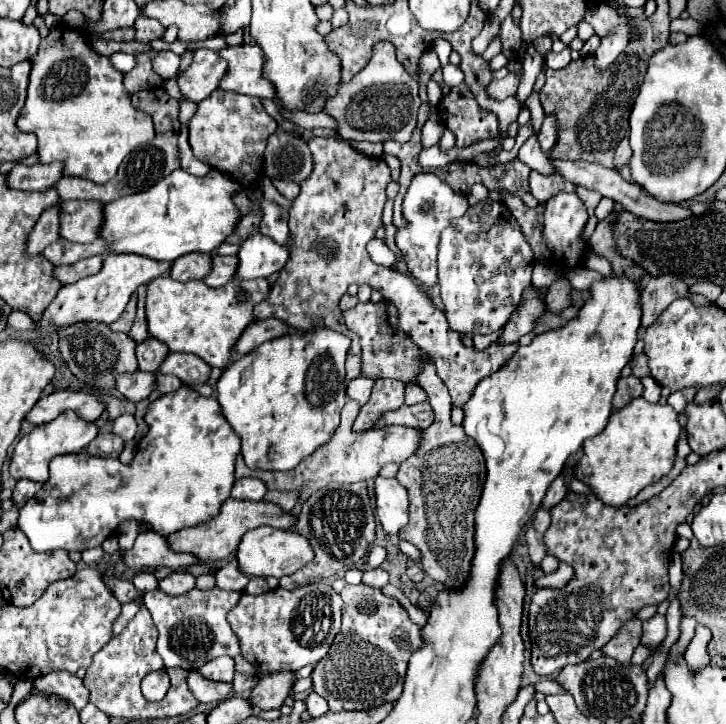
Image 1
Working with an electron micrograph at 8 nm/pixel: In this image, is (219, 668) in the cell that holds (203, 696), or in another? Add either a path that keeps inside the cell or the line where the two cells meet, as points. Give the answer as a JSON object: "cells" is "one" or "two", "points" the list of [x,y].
{"cells":"two","points":[[198,670],[198,673],[200,673],[202,677],[205,677],[210,681],[232,683]]}

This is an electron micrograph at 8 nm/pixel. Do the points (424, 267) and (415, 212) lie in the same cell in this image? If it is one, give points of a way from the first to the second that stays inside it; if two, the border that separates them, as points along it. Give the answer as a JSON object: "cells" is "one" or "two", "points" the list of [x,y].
{"cells":"one","points":[[426,252]]}

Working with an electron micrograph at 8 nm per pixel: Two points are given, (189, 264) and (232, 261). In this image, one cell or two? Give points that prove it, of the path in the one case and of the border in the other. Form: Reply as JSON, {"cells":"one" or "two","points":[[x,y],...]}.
{"cells":"two","points":[[204,280],[204,277],[207,277],[212,272],[213,261],[211,254]]}

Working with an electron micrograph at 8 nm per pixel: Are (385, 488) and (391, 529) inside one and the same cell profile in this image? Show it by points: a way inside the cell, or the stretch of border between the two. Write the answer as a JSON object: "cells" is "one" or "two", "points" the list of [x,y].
{"cells":"one","points":[[391,513]]}

